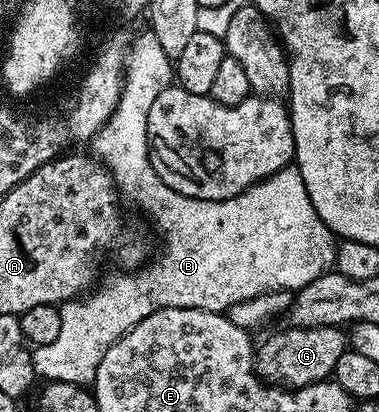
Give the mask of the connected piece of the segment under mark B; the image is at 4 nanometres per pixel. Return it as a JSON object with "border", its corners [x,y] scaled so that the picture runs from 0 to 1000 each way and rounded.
{"border":[[[377,70],[356,95],[346,92],[338,104],[338,121],[332,129],[332,180],[322,184],[317,245],[306,255],[296,284],[285,284],[285,294],[248,325],[243,340],[243,354],[248,354],[248,367],[243,364],[245,383],[256,386],[259,393],[288,415],[293,430],[301,432],[301,451],[311,456],[314,476],[319,476],[335,495],[343,490],[348,500],[367,502],[367,507],[406,539],[409,556],[427,568],[427,621],[422,621],[409,638],[396,638],[388,648],[375,648],[367,658],[348,660],[346,667],[290,667],[280,680],[272,675],[266,680],[266,687],[272,684],[269,699],[264,699],[264,687],[264,694],[245,711],[230,714],[224,721],[185,726],[174,735],[161,738],[158,808],[150,811],[148,828],[140,828],[135,835],[92,840],[84,852],[90,896],[103,922],[185,927],[214,934],[245,932],[248,917],[253,915],[253,896],[264,886],[274,857],[285,857],[285,847],[296,835],[309,833],[317,818],[327,818],[359,789],[369,789],[369,779],[380,779],[380,769],[401,769],[401,760],[412,760],[422,750],[472,745],[475,750],[538,750],[541,755],[580,755],[591,760],[607,743],[620,740],[623,733],[654,731],[657,723],[681,721],[710,706],[765,706],[784,711],[802,692],[834,682],[834,672],[858,667],[863,658],[884,646],[884,629],[892,609],[887,575],[865,556],[865,546],[855,546],[855,536],[844,536],[834,507],[823,507],[823,485],[813,478],[813,459],[802,459],[802,430],[792,430],[784,403],[768,400],[760,405],[741,405],[726,425],[712,425],[702,434],[689,434],[683,444],[670,444],[652,464],[639,464],[631,473],[612,478],[609,483],[509,483],[493,473],[478,473],[472,464],[456,464],[443,449],[433,449],[433,439],[422,439],[422,430],[412,420],[412,410],[396,388],[391,274],[401,267],[401,255],[409,250],[412,235],[422,235],[422,226],[433,226],[433,216],[443,216],[454,209],[454,194],[459,189],[459,153],[443,148],[430,112],[414,104],[406,78],[393,70]]]}

